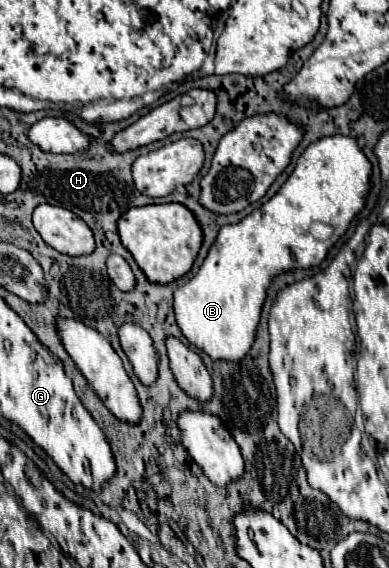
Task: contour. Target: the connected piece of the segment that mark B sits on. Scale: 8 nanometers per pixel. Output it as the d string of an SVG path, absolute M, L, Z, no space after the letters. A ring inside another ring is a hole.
M330 135L308 145L296 163L296 169L278 189L278 193L272 199L268 199L264 205L254 209L250 215L246 215L242 221L224 225L218 231L218 237L210 247L208 257L202 263L200 271L186 285L174 291L174 313L184 337L198 349L206 351L212 359L234 359L234 361L242 359L242 355L246 355L246 351L250 351L254 343L260 311L266 299L266 291L272 283L272 277L278 277L280 273L292 269L316 267L326 259L328 249L346 233L350 221L364 209L366 195L370 189L370 175L372 175L372 163L364 155L356 137ZM316 221L334 227L330 239L318 241L310 235L310 225Z

